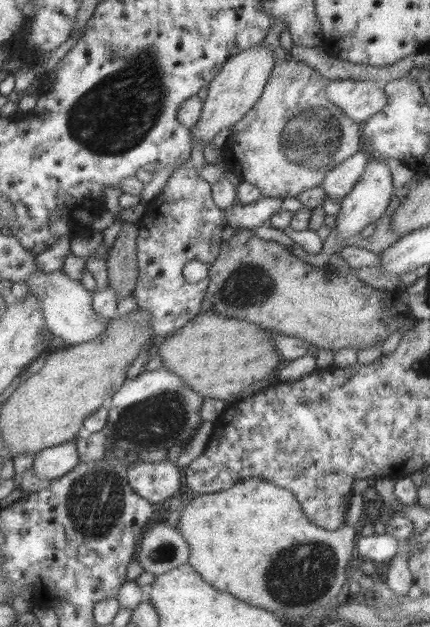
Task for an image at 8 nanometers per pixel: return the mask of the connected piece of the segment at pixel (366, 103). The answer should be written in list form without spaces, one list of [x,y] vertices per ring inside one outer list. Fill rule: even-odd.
[[[341,79],[327,83],[325,97],[355,123],[360,124],[387,103],[384,92],[373,81]]]

